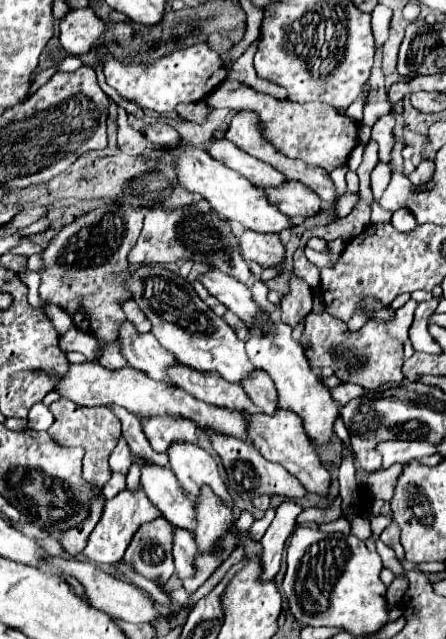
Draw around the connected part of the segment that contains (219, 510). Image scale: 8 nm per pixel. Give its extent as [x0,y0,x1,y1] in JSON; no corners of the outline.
[193,490,231,552]

